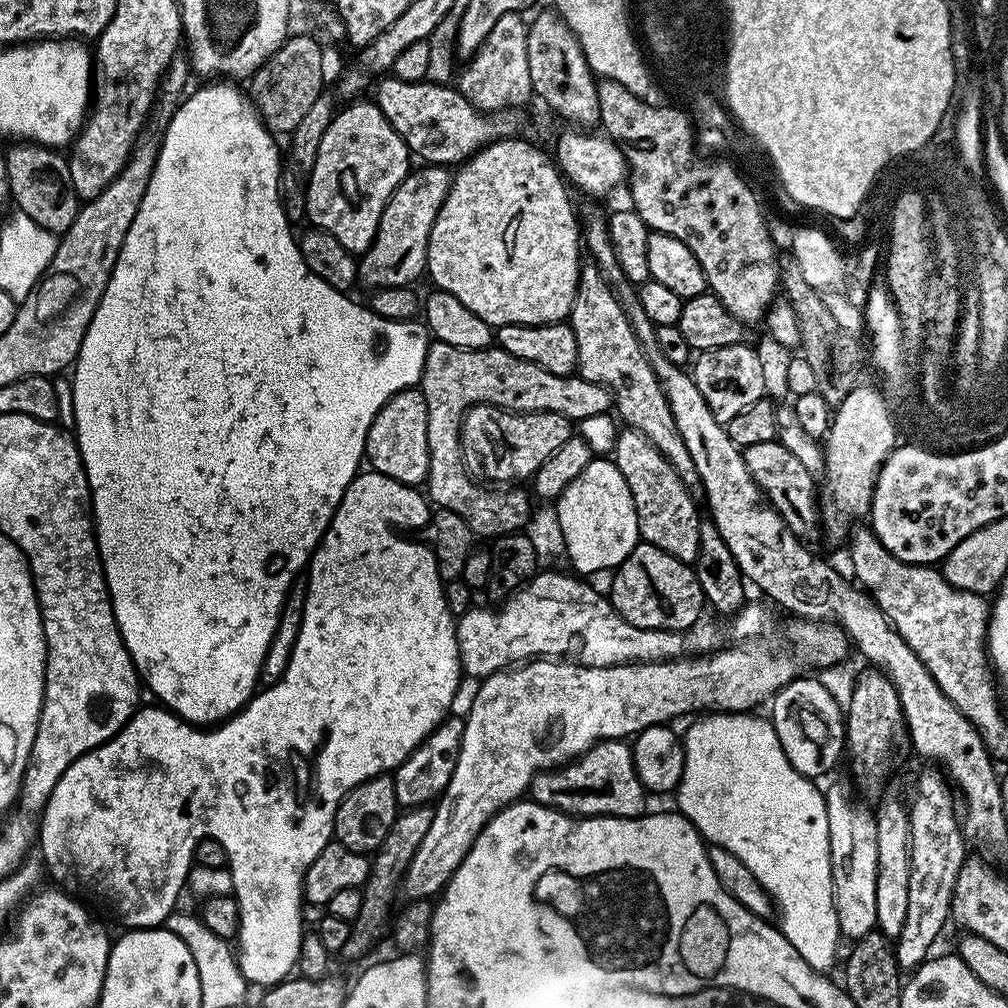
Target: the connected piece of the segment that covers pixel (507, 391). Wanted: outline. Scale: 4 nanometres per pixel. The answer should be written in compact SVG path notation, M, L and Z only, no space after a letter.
M439 342L428 345L428 353L424 359L424 373L420 376L418 385L426 398L426 410L428 411L428 453L430 454L430 466L428 467L428 479L426 481L426 496L436 508L454 510L472 527L477 537L488 536L495 538L505 536L507 532L521 531L528 520L528 496L524 492L491 492L480 484L475 484L473 477L465 467L465 459L461 453L461 424L464 415L472 405L492 404L494 407L509 410L509 412L546 412L554 411L567 416L573 422L579 422L591 415L602 415L613 407L614 396L609 389L602 384L595 384L582 379L578 374L559 376L550 374L550 370L542 370L534 362L526 362L514 358L507 350L499 346L489 346L470 350L459 348Z

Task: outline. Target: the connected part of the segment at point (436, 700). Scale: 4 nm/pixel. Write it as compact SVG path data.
M371 470L361 471L355 476L342 502L336 507L332 521L328 523L324 539L316 545L307 565L308 597L304 603L302 626L298 630L290 662L280 679L257 691L236 715L229 716L215 726L190 724L163 706L141 707L132 713L131 720L112 739L79 756L65 770L62 778L58 778L38 820L38 848L40 844L44 864L48 867L49 874L56 879L53 881L73 893L89 892L96 896L97 902L102 907L109 908L114 915L121 916L128 923L129 929L159 928L177 907L176 895L185 891L188 873L194 864L196 841L209 839L222 842L228 855L227 867L230 869L230 883L232 882L233 888L231 891L240 907L240 932L235 938L234 948L238 953L241 974L252 986L271 986L289 979L300 959L300 947L306 931L304 871L333 839L332 823L342 798L351 788L366 782L371 776L382 776L395 770L449 715L451 708L448 707L456 696L456 687L462 681L456 620L446 606L444 584L436 565L436 553L429 545L427 548L424 544L416 544L420 540L416 528L423 524L425 527L429 520L429 501L425 493L413 485L403 484L386 474Z

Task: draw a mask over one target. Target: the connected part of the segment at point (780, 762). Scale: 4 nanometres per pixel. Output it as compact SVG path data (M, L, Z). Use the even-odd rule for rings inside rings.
M716 710L711 714L701 715L704 717L701 720L694 721L689 726L688 733L686 731L683 733L684 773L680 779L680 787L674 793L677 804L675 804L675 807L681 816L688 817L688 820L700 831L700 835L705 841L730 850L730 854L742 858L742 862L750 870L750 874L754 874L754 878L758 878L760 885L772 897L775 907L778 909L778 916L780 912L778 927L790 942L790 946L794 946L794 950L798 950L798 954L802 954L802 958L806 958L806 962L815 972L824 974L829 971L827 968L835 966L836 951L840 948L840 940L842 941L840 922L834 904L834 886L832 885L832 870L830 868L830 822L826 822L824 792L821 789L816 789L817 781L815 779L803 776L790 762L778 734L774 730L771 719L764 717L763 720L760 716L752 715L756 714L751 711L722 712Z

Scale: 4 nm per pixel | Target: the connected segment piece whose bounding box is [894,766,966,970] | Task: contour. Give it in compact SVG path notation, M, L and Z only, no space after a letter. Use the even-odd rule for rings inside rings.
M939 767L925 768L928 769L916 780L916 797L912 804L910 800L910 895L906 922L894 942L896 960L904 970L915 970L929 959L940 931L950 924L952 895L966 859L966 841L953 785Z

